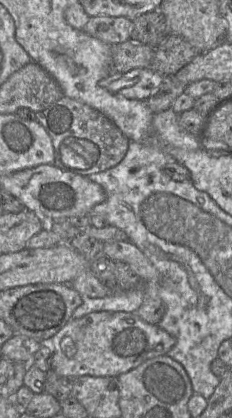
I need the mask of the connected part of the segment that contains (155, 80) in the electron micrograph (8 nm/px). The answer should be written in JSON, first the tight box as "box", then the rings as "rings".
{"box":[105,68,165,101],"rings":[[[136,68],[119,73],[119,79],[110,83],[105,89],[126,99],[146,101],[164,80],[165,77],[149,68]]]}

